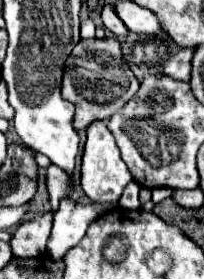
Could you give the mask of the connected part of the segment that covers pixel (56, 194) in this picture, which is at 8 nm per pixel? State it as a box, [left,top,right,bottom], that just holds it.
[47,164,73,212]

